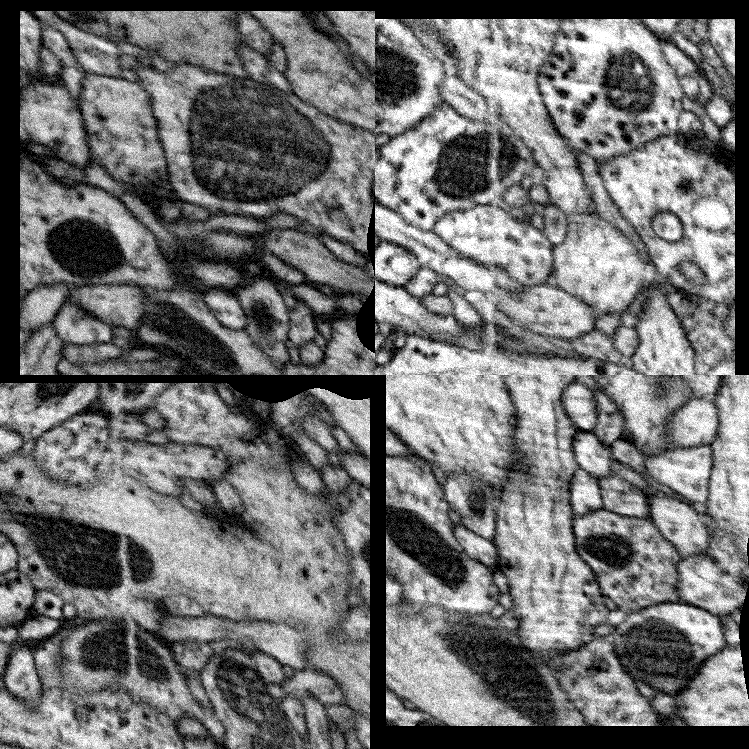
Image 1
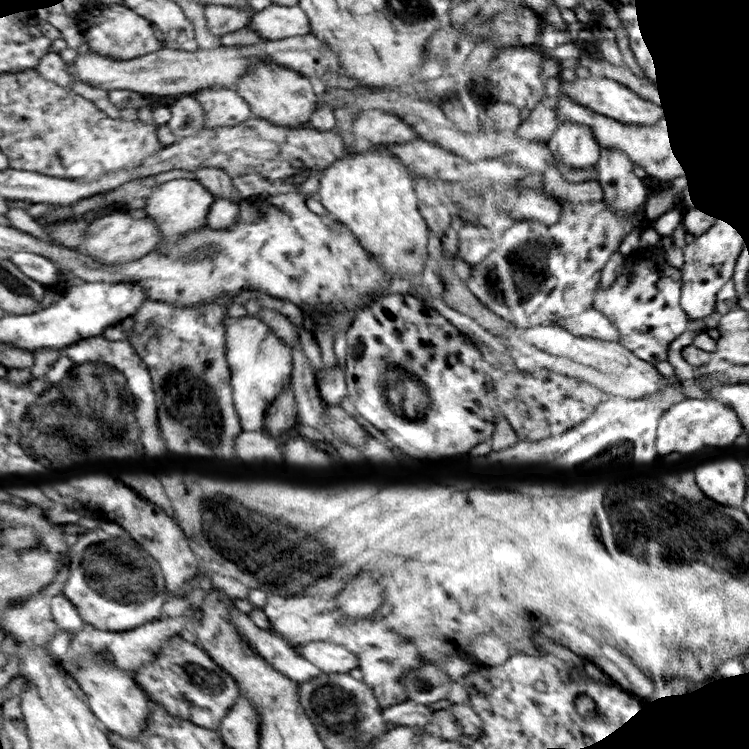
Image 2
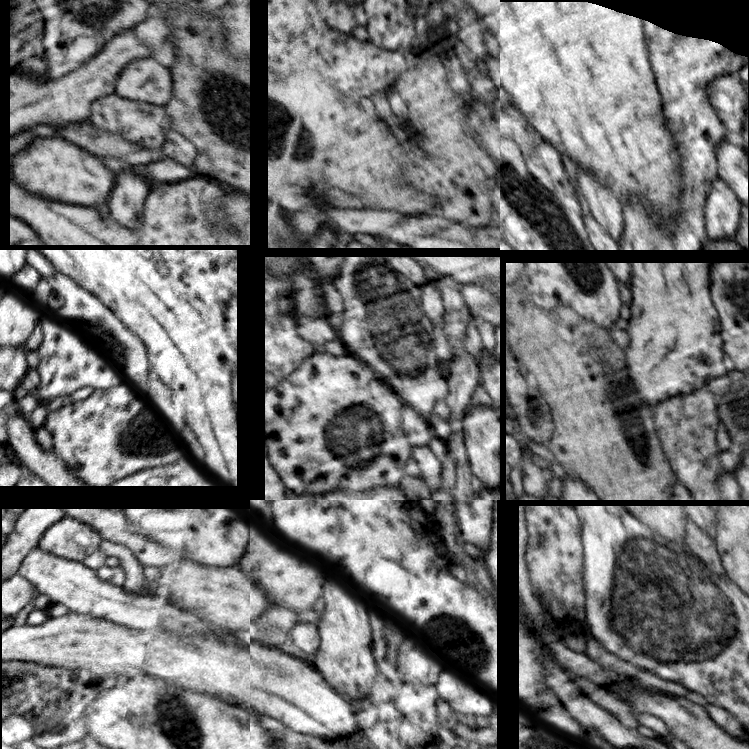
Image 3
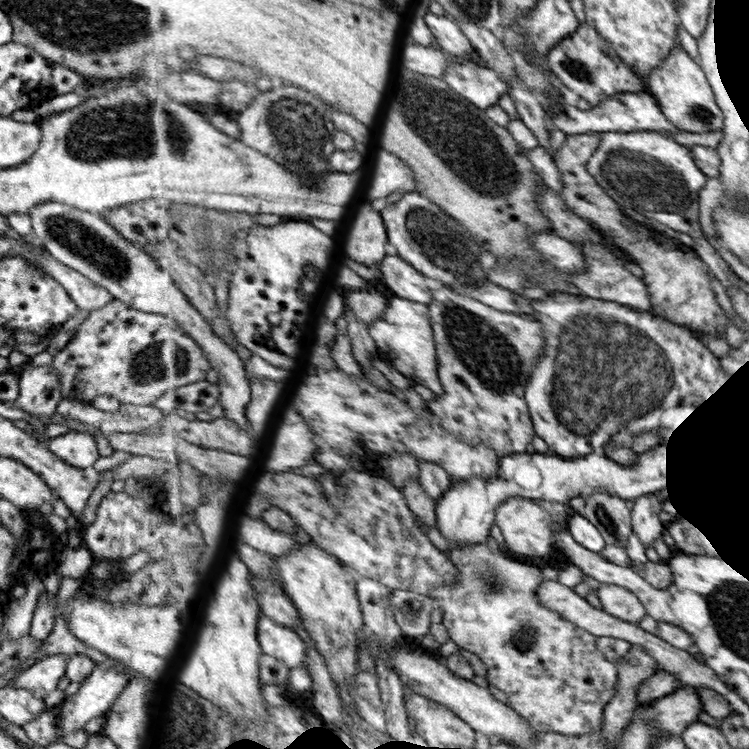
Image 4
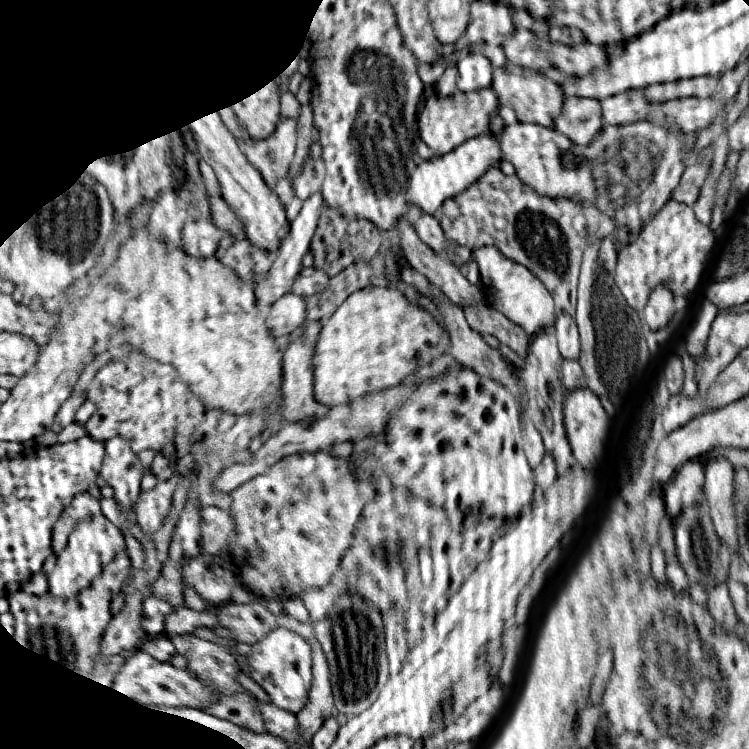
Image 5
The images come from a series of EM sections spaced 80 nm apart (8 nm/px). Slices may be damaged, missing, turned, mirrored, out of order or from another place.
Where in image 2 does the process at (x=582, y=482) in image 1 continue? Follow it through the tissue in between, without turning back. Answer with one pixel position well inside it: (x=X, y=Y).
(x=238, y=728)

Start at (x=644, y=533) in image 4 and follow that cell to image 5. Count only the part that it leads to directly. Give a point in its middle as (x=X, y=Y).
(x=577, y=60)

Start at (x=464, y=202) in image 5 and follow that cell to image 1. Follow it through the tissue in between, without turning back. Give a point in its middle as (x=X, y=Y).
(x=124, y=137)

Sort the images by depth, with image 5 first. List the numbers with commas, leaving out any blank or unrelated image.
5, 4, 2, 1, 3

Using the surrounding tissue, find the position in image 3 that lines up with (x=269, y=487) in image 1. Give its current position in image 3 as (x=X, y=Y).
(x=431, y=97)

